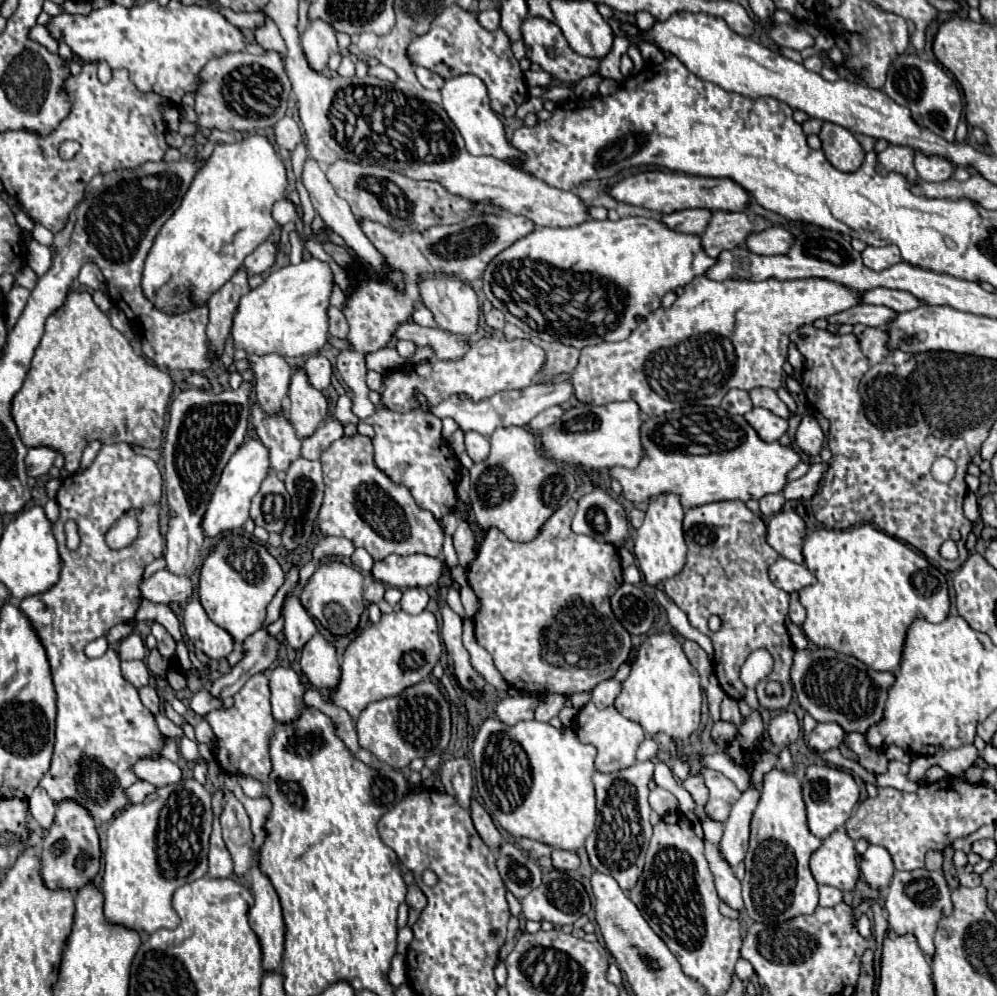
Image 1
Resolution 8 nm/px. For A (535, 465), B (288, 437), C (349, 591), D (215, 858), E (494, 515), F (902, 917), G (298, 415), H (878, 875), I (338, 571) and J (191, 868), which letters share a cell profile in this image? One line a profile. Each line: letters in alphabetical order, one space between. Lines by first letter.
A E
B
C I
D
F
G
H
J

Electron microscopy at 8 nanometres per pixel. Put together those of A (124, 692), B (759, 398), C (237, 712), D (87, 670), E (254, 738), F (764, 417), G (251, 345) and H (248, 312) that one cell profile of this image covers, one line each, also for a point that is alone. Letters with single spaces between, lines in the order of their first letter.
A D
B
C E
F
G H

